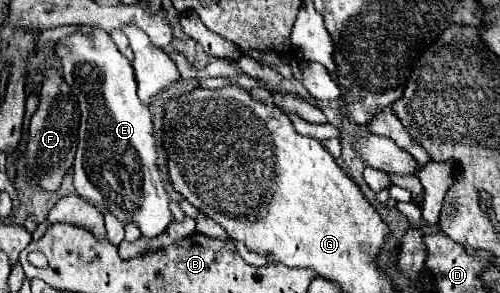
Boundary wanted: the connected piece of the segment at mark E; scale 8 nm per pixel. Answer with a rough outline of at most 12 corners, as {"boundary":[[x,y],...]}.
{"boundary":[[109,33],[55,49],[81,109],[77,195],[159,237],[151,113]]}

